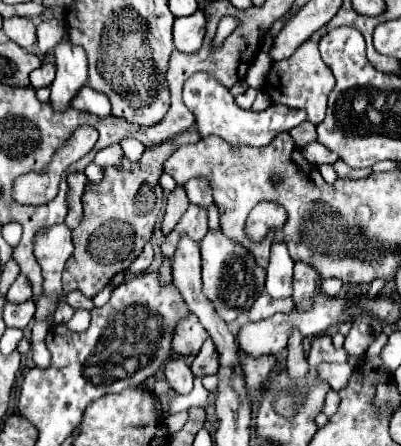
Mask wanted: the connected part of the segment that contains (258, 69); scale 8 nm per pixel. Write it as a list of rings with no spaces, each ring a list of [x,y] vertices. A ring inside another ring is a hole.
[[[260,52],[256,56],[256,60],[252,62],[248,74],[246,74],[246,82],[252,86],[252,88],[262,88],[264,82],[266,82],[266,76],[272,68],[272,56],[268,52]]]

